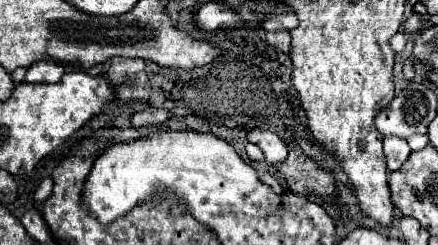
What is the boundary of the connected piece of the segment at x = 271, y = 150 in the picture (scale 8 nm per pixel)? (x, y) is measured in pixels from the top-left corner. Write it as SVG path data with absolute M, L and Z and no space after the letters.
M254 128L254 130L248 132L246 138L248 138L248 142L256 144L256 146L264 152L268 164L280 164L280 162L284 162L286 156L288 156L288 146L286 146L286 142L284 142L282 138L278 138L274 132Z

